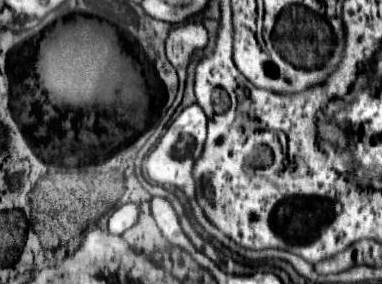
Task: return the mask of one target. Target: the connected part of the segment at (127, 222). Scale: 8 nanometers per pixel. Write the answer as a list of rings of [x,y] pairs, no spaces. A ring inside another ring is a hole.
[[[126,203],[122,207],[118,207],[110,221],[108,221],[108,229],[110,233],[124,233],[126,229],[130,229],[132,225],[136,225],[138,221],[138,215],[140,215],[140,207],[136,203]]]

